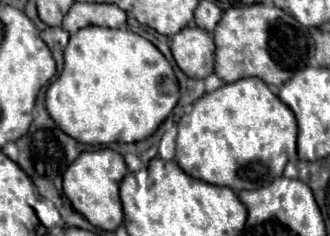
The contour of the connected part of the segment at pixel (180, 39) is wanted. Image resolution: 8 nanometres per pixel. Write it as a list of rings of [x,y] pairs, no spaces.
[[[186,27],[172,37],[170,49],[178,67],[188,77],[206,79],[214,73],[214,41],[208,31]]]

